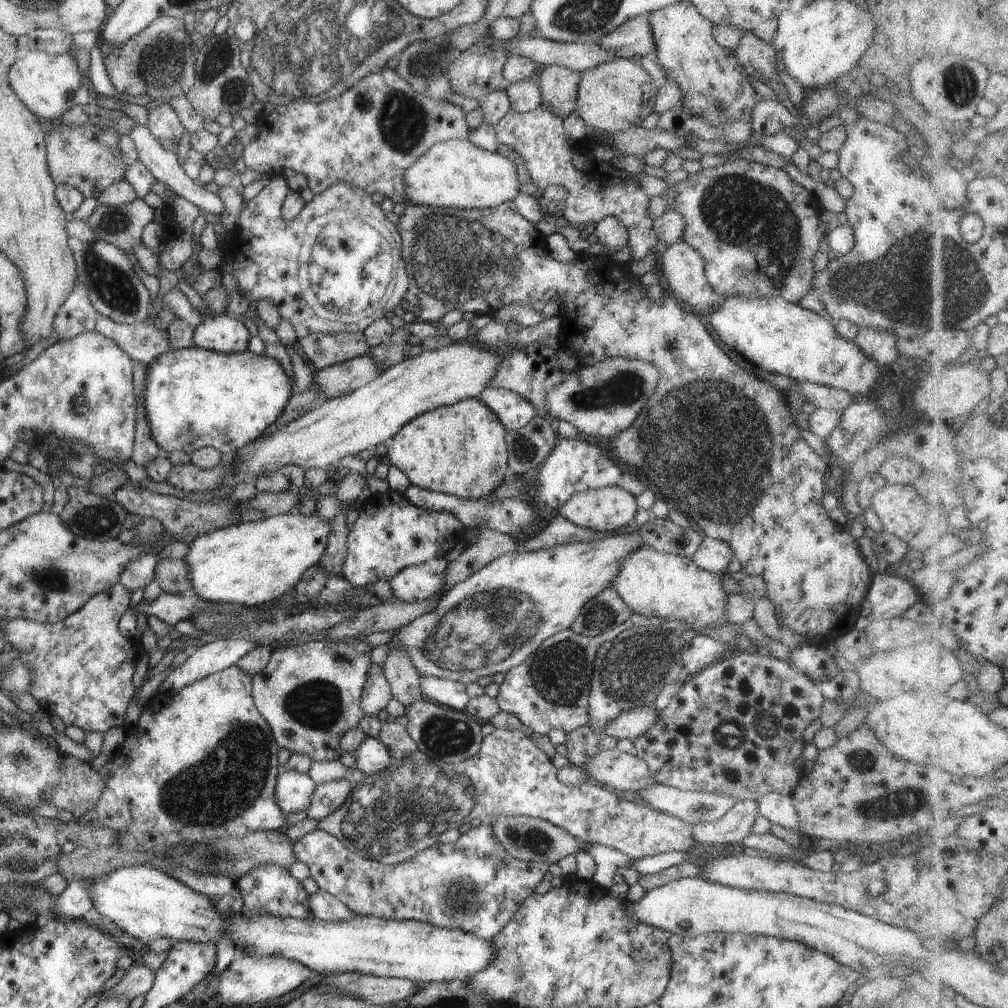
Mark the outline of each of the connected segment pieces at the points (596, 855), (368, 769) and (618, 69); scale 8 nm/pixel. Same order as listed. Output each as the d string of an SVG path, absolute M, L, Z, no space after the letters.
M589 843L585 851L592 858L596 869L591 882L601 889L608 889L613 883L613 874L617 868L627 868L631 864L632 858L621 854L614 848L603 845Z
M365 737L365 740L355 748L353 756L355 769L367 776L383 772L392 762L387 747L371 737Z
M624 58L598 64L581 73L577 83L576 106L579 118L595 131L621 132L641 126L643 118L653 111L658 82L637 62Z

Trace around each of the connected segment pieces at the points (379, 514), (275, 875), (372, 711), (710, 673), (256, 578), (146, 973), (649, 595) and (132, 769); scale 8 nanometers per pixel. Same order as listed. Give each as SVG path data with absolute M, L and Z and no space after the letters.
M385 489L383 494L367 498L358 510L358 516L351 528L346 534L347 550L343 566L341 566L341 575L347 579L349 584L358 587L364 587L366 584L373 584L377 580L389 582L399 570L407 568L414 564L423 564L423 562L445 556L449 548L453 548L459 540L464 539L466 528L459 520L447 511L423 510L411 504L403 494L393 493Z
M255 864L247 874L239 876L234 881L234 886L239 890L242 899L242 906L239 915L243 918L253 916L273 915L278 918L295 918L297 920L311 920L309 912L309 896L301 881L297 881L289 875L288 870L277 864Z
M375 663L369 664L369 670L365 676L361 698L359 699L361 712L367 716L376 715L383 710L387 701L391 698L389 684L385 680L382 668Z
M735 651L683 678L683 684L662 710L657 720L641 736L632 740L634 755L648 766L655 783L680 791L703 791L729 796L737 801L757 801L764 794L790 795L798 782L795 760L806 743L801 733L821 714L824 696L813 681L775 655Z
M297 509L256 521L234 523L228 527L216 528L195 537L187 546L182 560L189 568L191 593L209 602L229 602L239 606L253 607L283 596L291 590L307 568L320 561L327 546L329 520L317 516L316 512L302 514Z
M136 964L127 970L117 984L106 992L101 992L98 1000L105 1000L107 996L123 996L130 1001L139 995L144 995L153 984L154 974L155 972L146 965Z
M641 546L623 558L612 587L632 613L677 620L697 632L720 626L725 621L723 612L727 594L722 589L722 579L722 575L695 566L690 557Z
M228 666L219 672L214 672L185 684L177 692L157 693L142 705L142 711L137 722L126 727L126 737L118 748L108 756L108 759L99 767L97 774L103 778L103 790L99 794L99 800L95 806L78 818L74 818L70 812L57 811L57 820L63 822L82 822L97 828L111 828L115 832L116 848L125 848L127 852L171 852L171 848L183 848L183 844L207 844L209 840L218 838L241 838L247 832L258 830L277 830L285 827L286 817L275 804L275 781L279 774L280 765L277 762L279 747L271 734L269 725L255 710L255 704L251 698L252 676L237 668Z

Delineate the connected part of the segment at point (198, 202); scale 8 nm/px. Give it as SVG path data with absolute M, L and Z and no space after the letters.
M137 125L129 130L129 138L135 142L135 150L137 150L137 158L139 162L151 172L154 176L155 181L163 182L167 188L169 188L177 197L184 198L187 202L191 202L197 206L198 210L203 214L207 214L209 218L216 217L217 215L221 216L224 206L221 199L215 194L203 190L197 182L192 181L186 174L183 172L183 169L177 162L176 153L172 151L164 150L156 138L151 136L151 132L147 130L145 125Z

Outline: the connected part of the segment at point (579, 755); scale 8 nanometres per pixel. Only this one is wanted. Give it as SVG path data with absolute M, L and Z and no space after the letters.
M588 724L575 728L565 734L565 758L570 765L583 767L592 756L595 756L597 743L602 735L591 730Z

